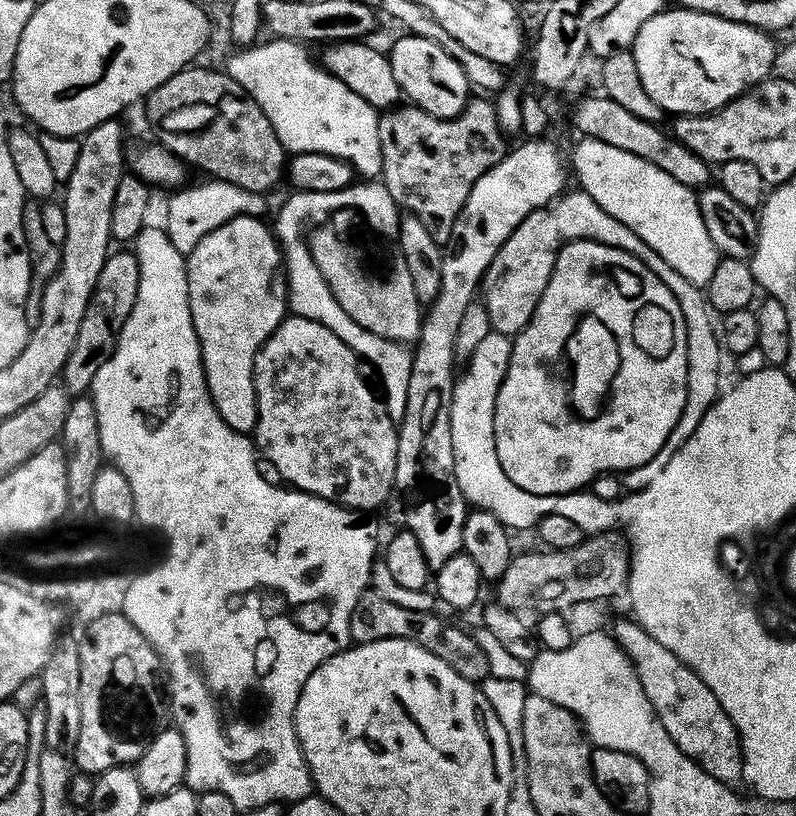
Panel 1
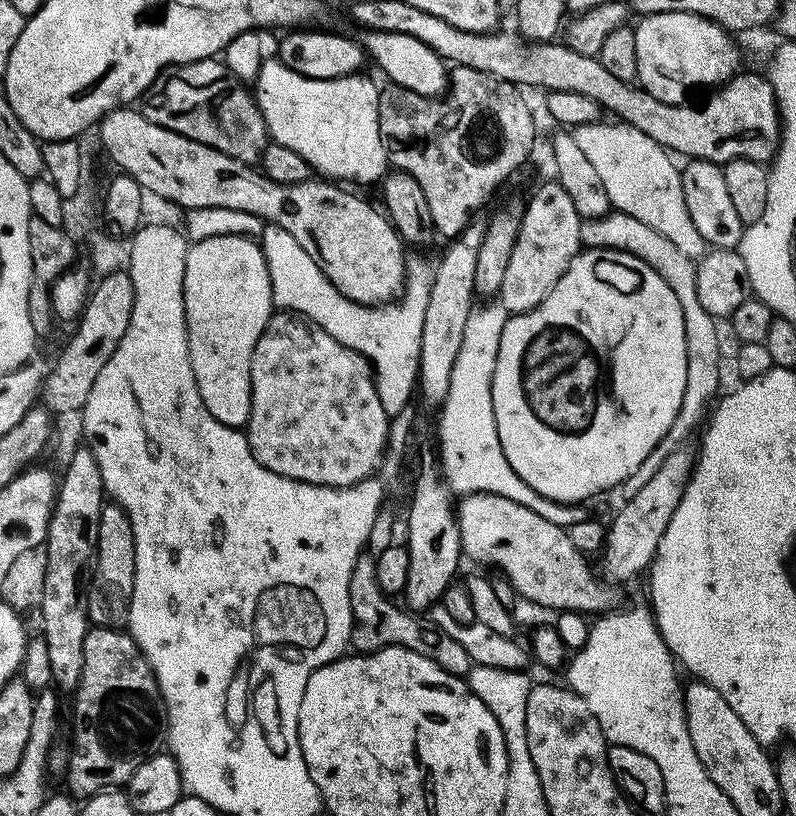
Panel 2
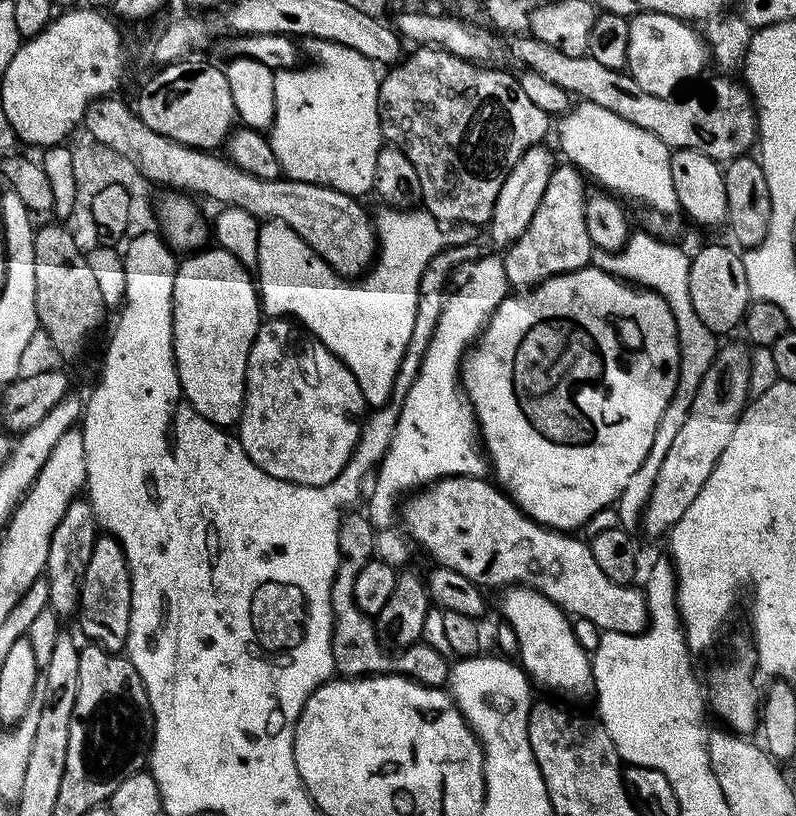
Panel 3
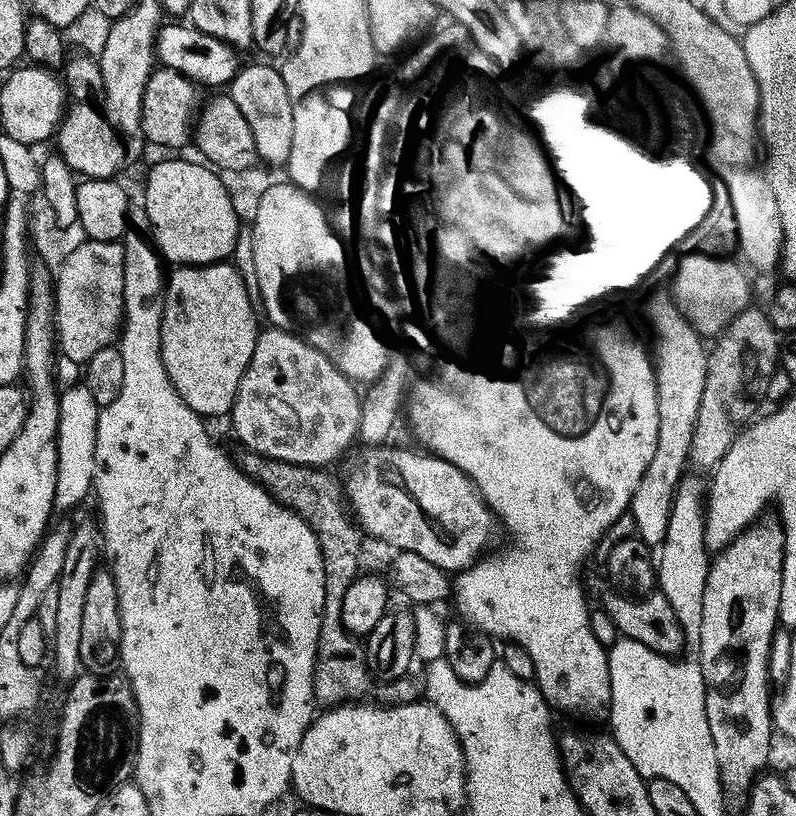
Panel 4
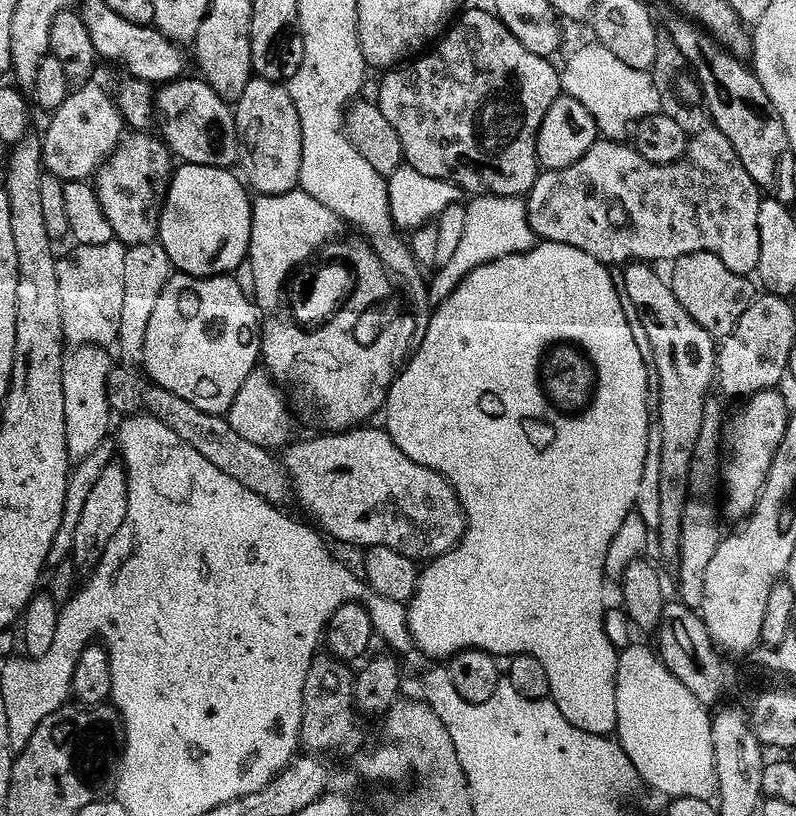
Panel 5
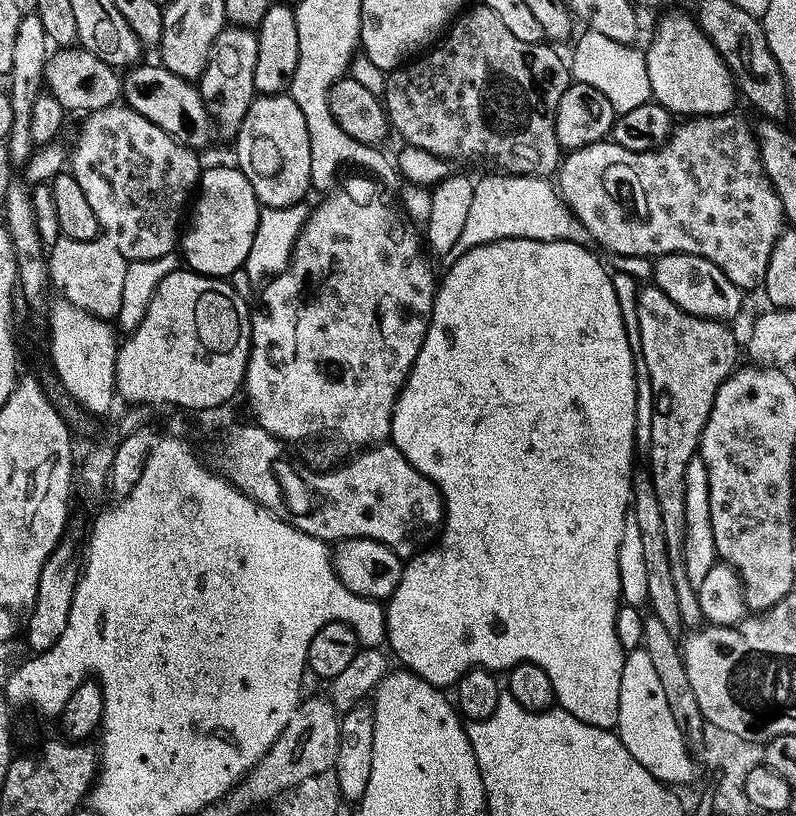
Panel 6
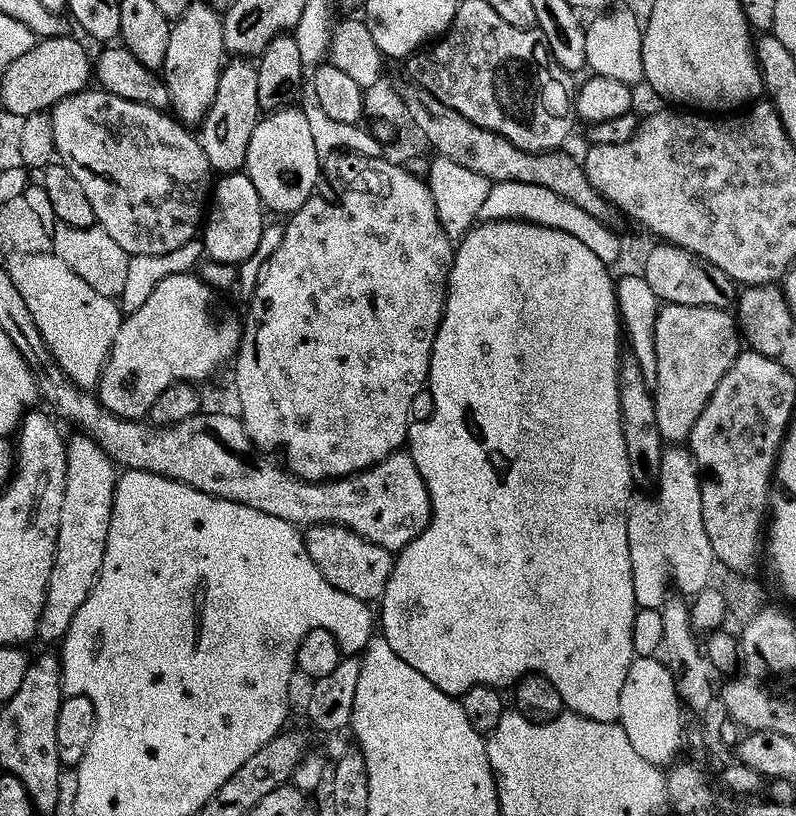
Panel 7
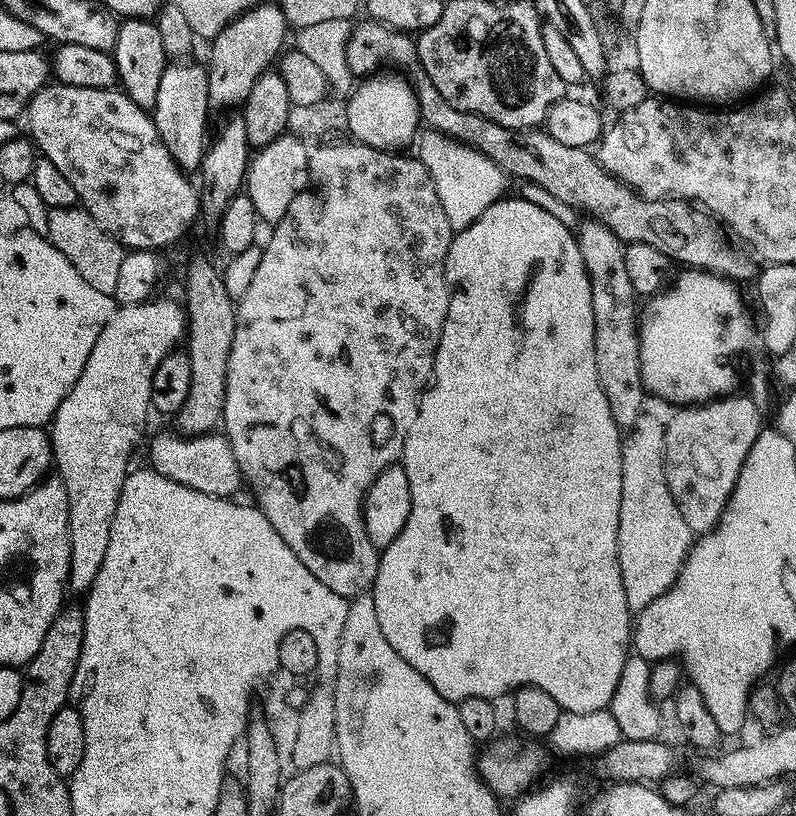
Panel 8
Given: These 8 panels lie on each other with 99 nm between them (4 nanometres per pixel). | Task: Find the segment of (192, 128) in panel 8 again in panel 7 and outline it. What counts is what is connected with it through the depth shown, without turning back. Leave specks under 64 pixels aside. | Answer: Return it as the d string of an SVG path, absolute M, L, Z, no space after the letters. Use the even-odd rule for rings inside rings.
M192 2L181 17L172 24L162 61L162 79L168 91L170 112L185 126L199 125L210 102L214 102L214 90L218 90L220 69L226 63L223 44L221 13L208 4Z

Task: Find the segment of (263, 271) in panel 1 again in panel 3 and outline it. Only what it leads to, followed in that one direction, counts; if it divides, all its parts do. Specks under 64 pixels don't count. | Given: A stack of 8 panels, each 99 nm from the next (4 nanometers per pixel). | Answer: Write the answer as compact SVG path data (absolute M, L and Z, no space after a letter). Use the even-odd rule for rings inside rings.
M210 247L185 255L176 266L172 299L174 358L180 385L192 409L212 424L232 426L242 414L246 362L262 323L262 309L253 273L226 249Z

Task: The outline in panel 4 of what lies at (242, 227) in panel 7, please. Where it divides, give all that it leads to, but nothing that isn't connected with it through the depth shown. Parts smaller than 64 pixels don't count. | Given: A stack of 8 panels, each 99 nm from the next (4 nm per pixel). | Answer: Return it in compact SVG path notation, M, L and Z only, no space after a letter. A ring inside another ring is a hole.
M176 157L162 160L150 170L144 186L144 210L152 228L151 239L171 265L196 267L221 263L235 248L240 221L219 173Z

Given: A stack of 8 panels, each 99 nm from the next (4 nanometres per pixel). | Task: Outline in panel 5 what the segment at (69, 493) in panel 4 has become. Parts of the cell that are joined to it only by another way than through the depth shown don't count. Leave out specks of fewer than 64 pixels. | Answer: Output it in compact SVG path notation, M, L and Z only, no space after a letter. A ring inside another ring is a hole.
M77 344L65 351L62 362L62 394L64 395L64 433L68 447L68 459L77 462L109 435L107 402L107 376L114 367L108 357L109 349L94 344Z

